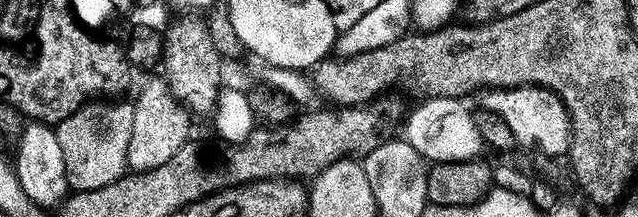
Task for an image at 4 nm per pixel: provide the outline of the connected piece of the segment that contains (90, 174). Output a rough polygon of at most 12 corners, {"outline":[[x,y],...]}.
{"outline":[[93,100],[56,123],[72,191],[123,177],[132,103]]}

